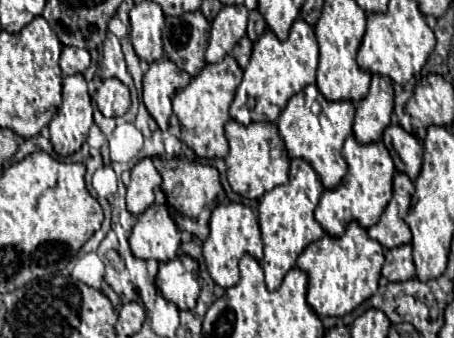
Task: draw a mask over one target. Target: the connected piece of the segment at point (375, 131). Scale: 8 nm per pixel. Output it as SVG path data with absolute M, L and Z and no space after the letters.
M373 75L369 93L355 105L353 135L359 143L377 143L393 113L393 83L389 77Z

